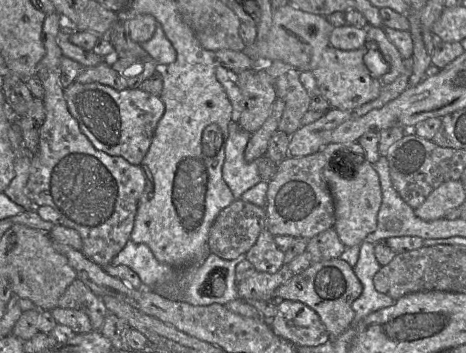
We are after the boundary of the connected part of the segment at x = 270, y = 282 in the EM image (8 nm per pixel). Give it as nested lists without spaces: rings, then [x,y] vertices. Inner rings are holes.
[[[283,265],[275,273],[256,272],[249,278],[238,283],[238,296],[243,300],[274,299],[278,287],[288,282],[294,274],[288,265]]]

